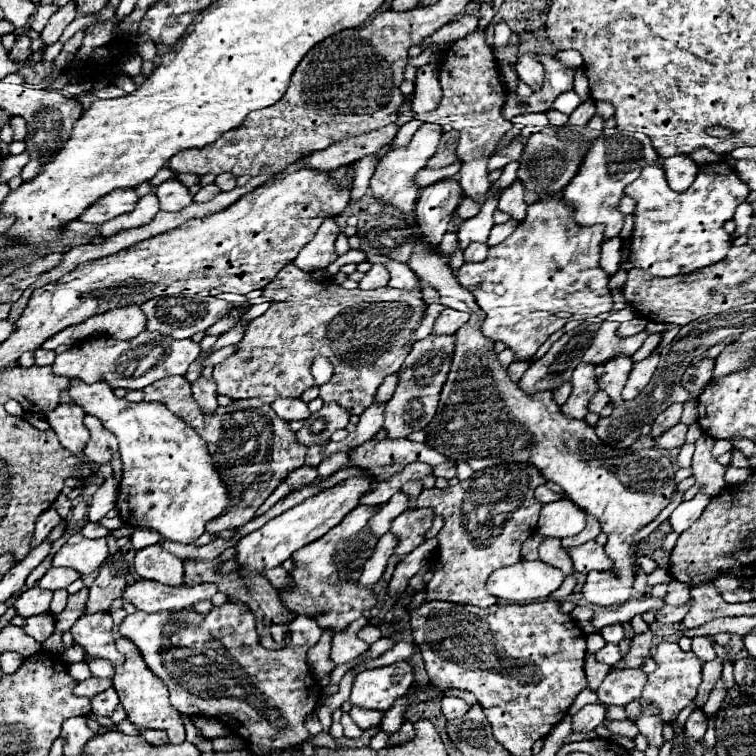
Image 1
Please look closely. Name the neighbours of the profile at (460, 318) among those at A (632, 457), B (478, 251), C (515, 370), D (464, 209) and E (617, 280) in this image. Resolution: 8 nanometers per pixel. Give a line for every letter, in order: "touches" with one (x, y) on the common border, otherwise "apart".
A: touches (459, 310)
B: apart
C: apart
D: apart
E: apart

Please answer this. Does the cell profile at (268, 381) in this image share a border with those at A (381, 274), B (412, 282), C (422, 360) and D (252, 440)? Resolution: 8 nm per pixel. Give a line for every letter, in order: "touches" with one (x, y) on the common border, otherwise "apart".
A: touches (372, 289)
B: touches (403, 289)
C: touches (403, 361)
D: touches (255, 398)

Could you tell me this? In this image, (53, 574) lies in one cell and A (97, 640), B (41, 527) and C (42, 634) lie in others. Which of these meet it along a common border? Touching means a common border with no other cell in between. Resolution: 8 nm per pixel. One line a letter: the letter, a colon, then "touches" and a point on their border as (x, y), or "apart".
A: apart
B: apart
C: apart

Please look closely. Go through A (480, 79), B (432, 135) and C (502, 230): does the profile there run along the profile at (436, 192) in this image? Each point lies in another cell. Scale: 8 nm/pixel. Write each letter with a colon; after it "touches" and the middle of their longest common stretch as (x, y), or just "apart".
A: touches (460, 186)
B: touches (415, 211)
C: apart

